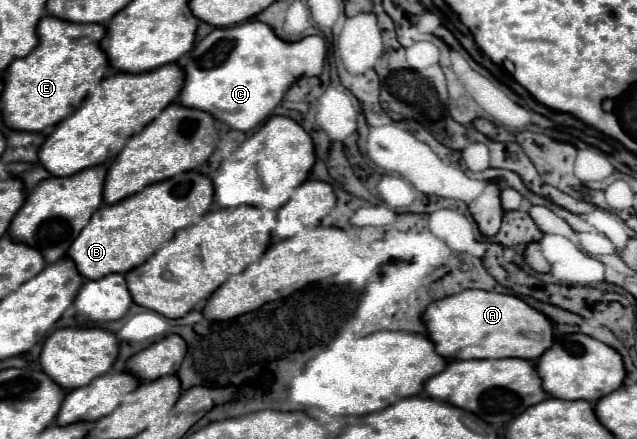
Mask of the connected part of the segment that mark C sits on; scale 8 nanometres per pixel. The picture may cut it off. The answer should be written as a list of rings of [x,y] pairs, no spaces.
[[[247,21],[227,29],[213,29],[189,59],[183,61],[183,87],[179,103],[201,109],[231,129],[255,129],[283,99],[285,91],[301,75],[319,75],[325,61],[325,43],[321,37],[305,37],[297,43],[281,41],[273,29],[261,21]]]

